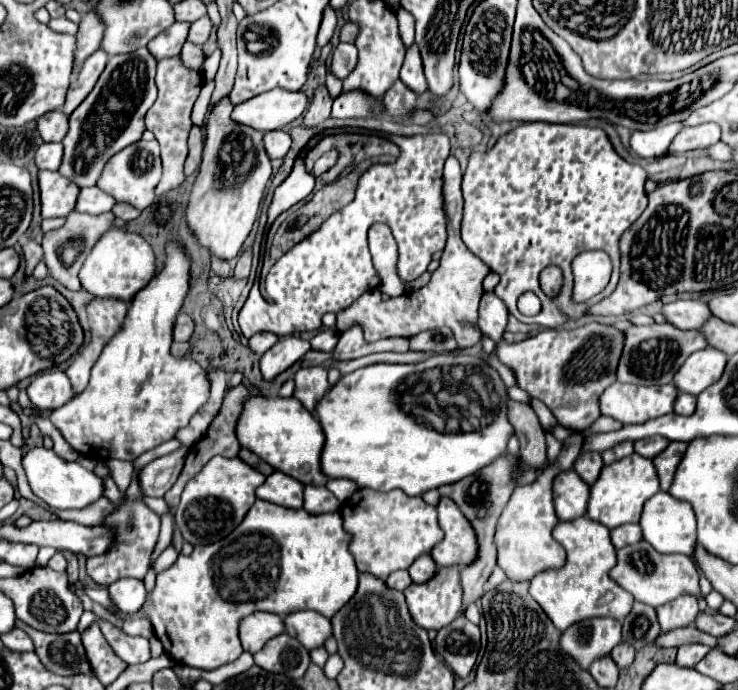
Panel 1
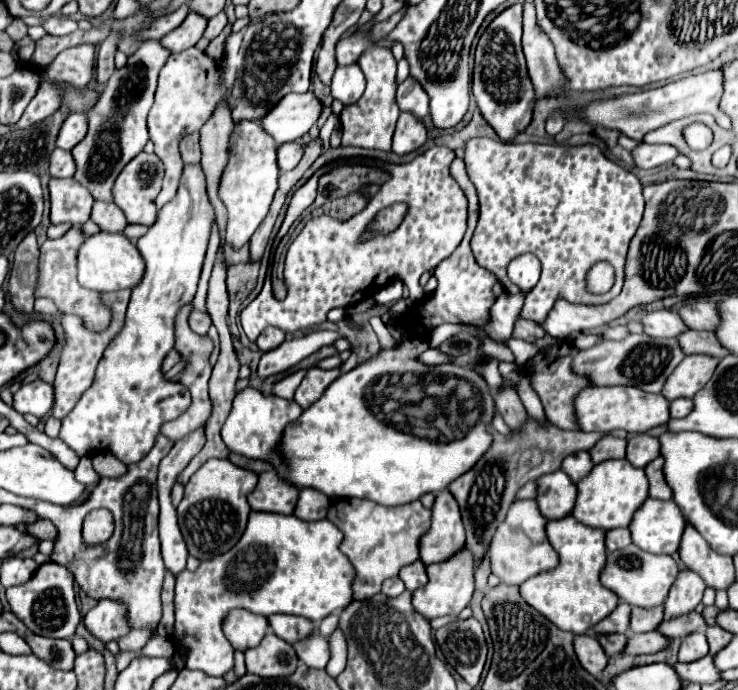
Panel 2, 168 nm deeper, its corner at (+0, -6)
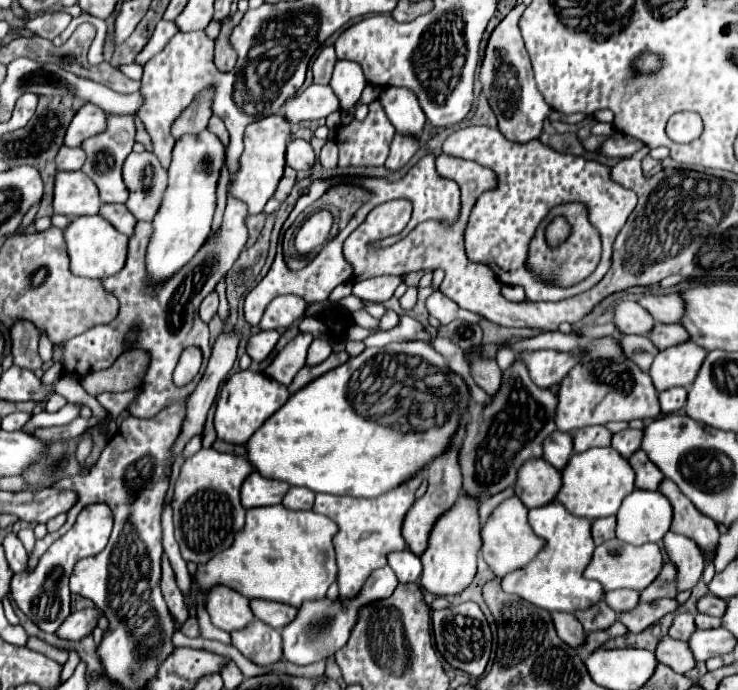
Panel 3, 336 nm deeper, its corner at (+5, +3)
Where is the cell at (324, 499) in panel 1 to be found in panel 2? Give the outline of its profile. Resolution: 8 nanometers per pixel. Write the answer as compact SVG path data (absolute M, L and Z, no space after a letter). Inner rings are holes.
M302 488L300 498L294 510L294 516L300 520L324 520L330 506L330 498L312 488Z

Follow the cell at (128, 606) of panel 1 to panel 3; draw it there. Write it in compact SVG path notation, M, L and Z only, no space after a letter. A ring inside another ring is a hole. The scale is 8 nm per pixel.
M87 607L87 609L75 611L57 629L57 635L63 637L63 639L79 641L79 639L93 633L93 629L97 627L97 621L99 621L101 615L103 615L103 611L99 607Z

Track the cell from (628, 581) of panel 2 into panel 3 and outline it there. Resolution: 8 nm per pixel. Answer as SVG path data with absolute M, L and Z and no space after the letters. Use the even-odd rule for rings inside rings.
M615 537L615 539L609 539L607 543L601 543L595 549L593 559L585 569L585 577L599 581L605 587L605 591L613 591L613 589L643 591L657 579L663 565L665 563L663 563L663 555L661 555L659 545L647 543L641 547L635 547L635 545L629 545L629 543Z

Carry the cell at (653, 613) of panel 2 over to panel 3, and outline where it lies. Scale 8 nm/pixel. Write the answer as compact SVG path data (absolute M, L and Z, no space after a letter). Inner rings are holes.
M665 563L659 579L655 579L655 583L651 583L651 587L641 591L641 603L651 603L663 597L675 597L675 567L671 567L669 563Z

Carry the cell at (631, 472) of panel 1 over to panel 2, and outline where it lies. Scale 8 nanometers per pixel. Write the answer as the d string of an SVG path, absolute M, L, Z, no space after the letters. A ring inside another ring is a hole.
M608 460L604 464L594 466L592 472L580 482L576 482L578 498L572 510L572 516L592 528L614 530L630 524L636 508L648 498L648 480L644 470L634 468L628 460Z

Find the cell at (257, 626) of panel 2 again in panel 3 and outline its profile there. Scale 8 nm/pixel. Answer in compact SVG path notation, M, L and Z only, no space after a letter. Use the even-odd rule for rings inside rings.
M215 587L209 591L207 611L211 623L227 633L239 631L255 619L249 607L249 599L231 591L229 587Z

